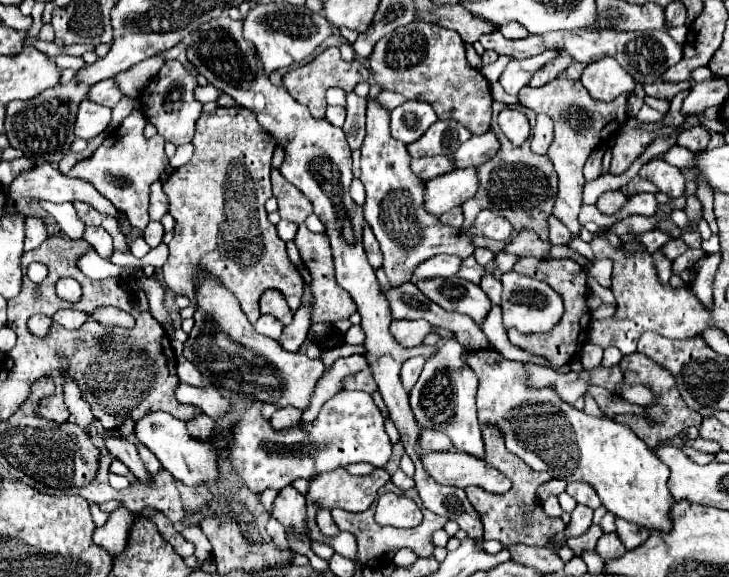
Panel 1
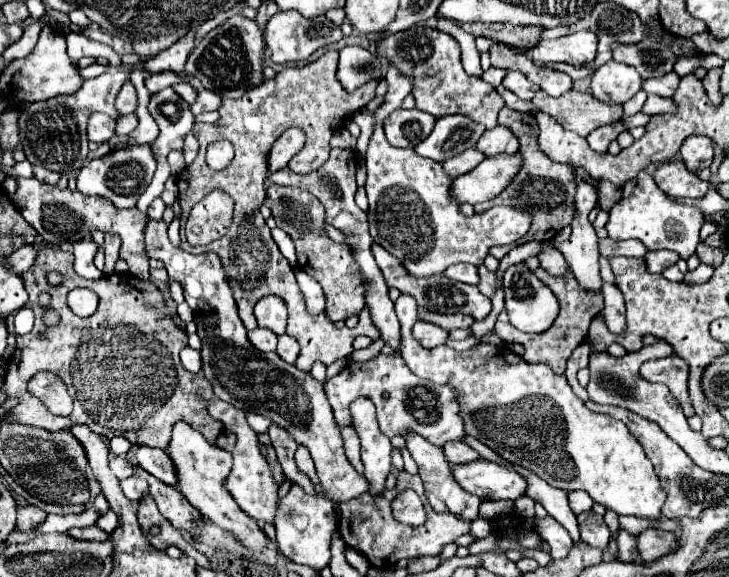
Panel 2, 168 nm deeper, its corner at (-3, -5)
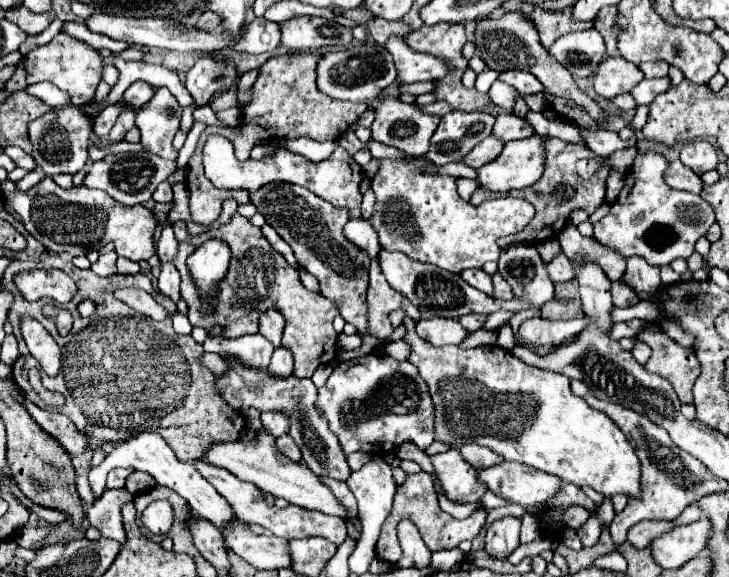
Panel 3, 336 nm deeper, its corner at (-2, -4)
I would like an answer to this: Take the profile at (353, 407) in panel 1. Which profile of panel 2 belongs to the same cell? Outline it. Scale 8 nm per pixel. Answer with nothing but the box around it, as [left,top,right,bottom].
[350,398,392,492]

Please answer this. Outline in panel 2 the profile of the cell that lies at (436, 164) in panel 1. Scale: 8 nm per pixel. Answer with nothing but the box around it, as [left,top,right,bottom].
[442,148,484,178]

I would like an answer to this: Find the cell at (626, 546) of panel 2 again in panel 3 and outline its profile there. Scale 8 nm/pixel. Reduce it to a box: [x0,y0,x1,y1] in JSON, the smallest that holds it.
[627,521,675,549]

